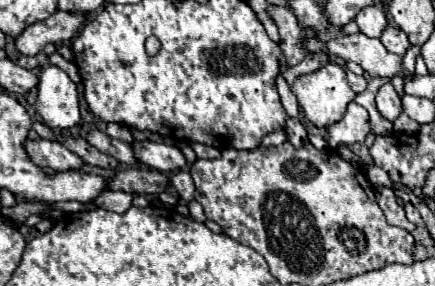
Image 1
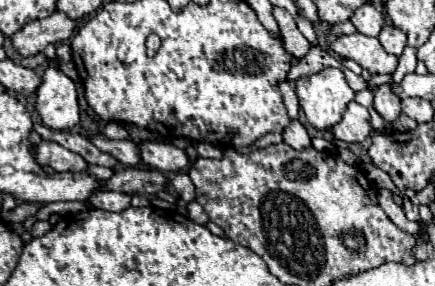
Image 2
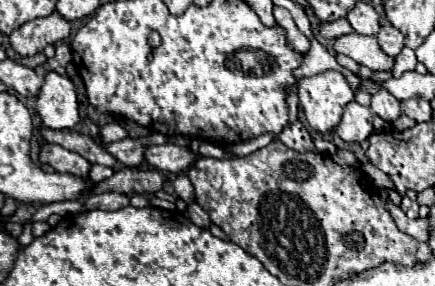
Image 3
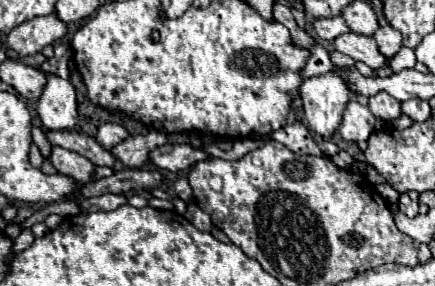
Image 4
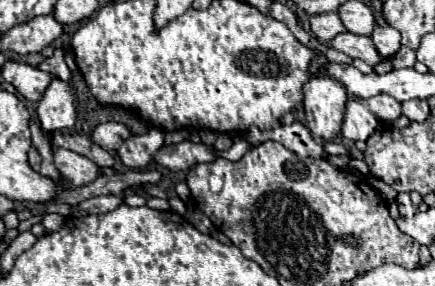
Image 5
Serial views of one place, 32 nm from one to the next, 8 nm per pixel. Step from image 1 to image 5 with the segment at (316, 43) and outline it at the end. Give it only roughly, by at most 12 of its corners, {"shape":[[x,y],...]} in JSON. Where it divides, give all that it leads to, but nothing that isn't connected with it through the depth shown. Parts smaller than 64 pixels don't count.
{"shape":[[338,34],[334,48],[370,66],[382,60],[368,36]]}

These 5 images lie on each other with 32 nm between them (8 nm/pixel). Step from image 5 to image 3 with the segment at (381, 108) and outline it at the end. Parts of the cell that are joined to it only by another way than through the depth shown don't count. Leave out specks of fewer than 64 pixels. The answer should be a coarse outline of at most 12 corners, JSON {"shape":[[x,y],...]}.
{"shape":[[380,90],[372,96],[370,110],[386,122],[400,116],[400,102]]}

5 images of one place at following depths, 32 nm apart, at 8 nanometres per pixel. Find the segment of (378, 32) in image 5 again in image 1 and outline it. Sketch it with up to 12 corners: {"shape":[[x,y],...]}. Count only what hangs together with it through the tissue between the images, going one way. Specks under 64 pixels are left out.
{"shape":[[396,26],[384,28],[380,42],[398,56],[410,48],[408,36]]}

